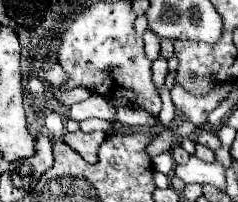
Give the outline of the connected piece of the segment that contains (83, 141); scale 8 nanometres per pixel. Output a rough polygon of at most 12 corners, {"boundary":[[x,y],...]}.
{"boundary":[[78,130],[64,134],[80,156],[94,156],[108,134]]}

